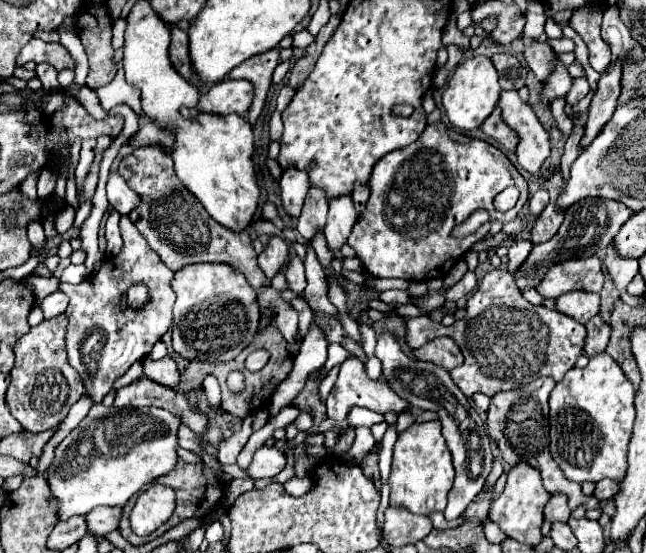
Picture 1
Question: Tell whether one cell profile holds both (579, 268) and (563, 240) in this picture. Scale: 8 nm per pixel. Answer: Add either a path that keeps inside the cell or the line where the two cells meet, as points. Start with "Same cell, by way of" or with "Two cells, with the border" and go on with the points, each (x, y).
Two cells, with the border (537, 288), (539, 288), (540, 283), (543, 283), (548, 271), (558, 263), (567, 262), (570, 259), (587, 259), (593, 256), (598, 257), (602, 263)

